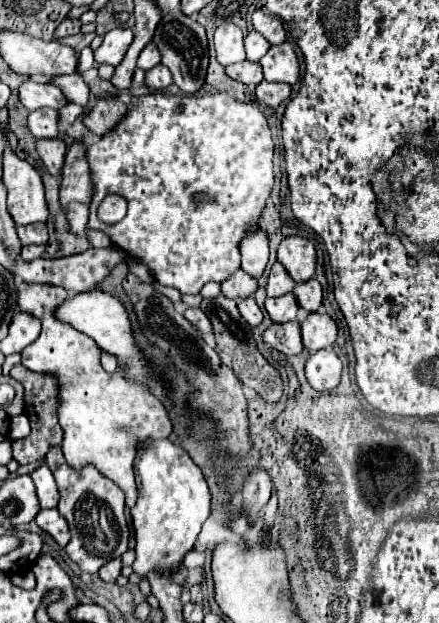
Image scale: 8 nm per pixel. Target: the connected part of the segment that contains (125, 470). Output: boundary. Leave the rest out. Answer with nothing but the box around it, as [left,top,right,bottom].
[18,284,172,508]

